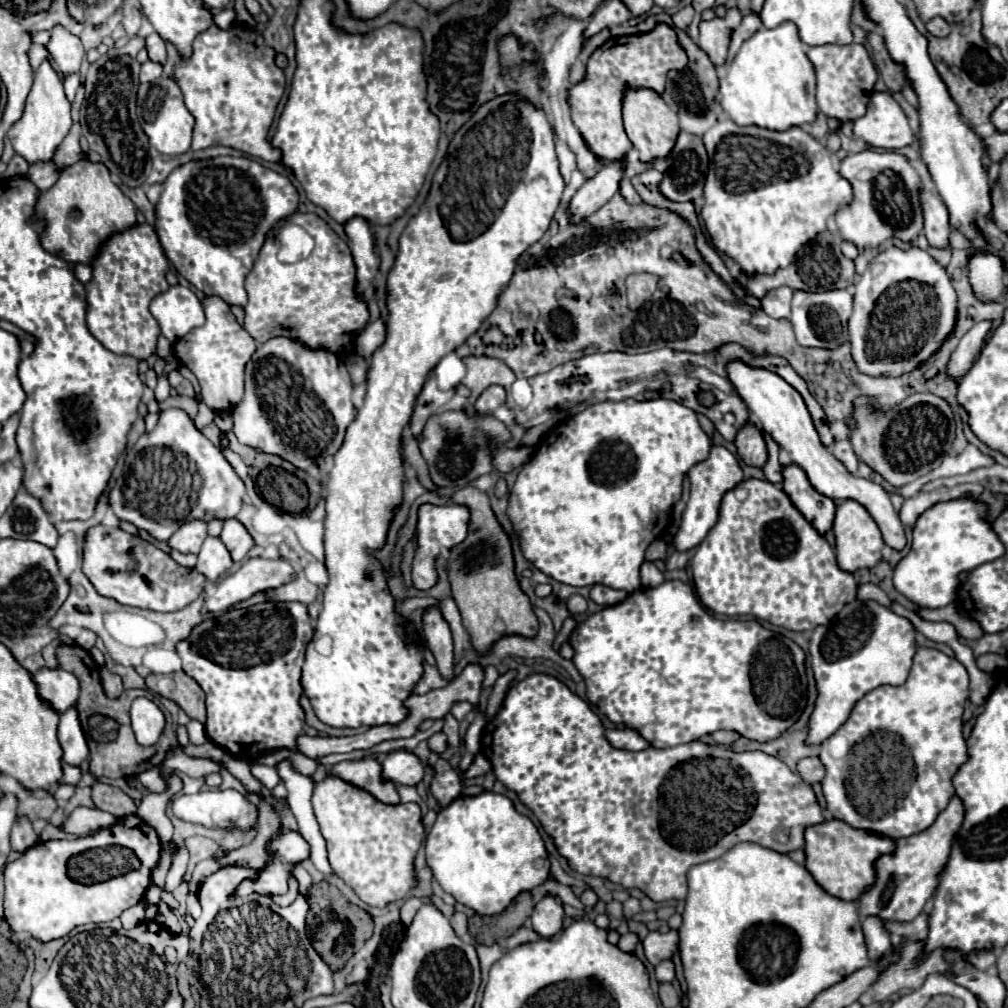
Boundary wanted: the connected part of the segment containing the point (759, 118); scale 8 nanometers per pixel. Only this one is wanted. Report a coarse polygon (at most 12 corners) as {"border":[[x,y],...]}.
{"border":[[795,23],[759,29],[721,79],[737,125],[817,117]]}

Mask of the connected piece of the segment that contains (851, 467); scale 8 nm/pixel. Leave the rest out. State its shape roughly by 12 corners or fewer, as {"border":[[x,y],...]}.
{"border":[[849,439],[833,443],[833,455],[857,475],[857,455]]}

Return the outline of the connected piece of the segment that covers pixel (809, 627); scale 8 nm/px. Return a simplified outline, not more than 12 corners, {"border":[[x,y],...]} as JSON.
{"border":[[747,479],[691,559],[701,603],[789,631],[857,581],[783,489]]}

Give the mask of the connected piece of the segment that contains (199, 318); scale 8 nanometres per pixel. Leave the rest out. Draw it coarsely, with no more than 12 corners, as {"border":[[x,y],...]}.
{"border":[[171,285],[149,311],[171,343],[205,323],[189,287]]}

